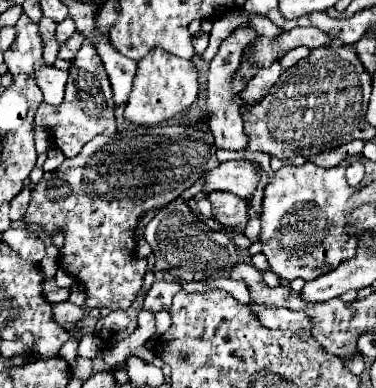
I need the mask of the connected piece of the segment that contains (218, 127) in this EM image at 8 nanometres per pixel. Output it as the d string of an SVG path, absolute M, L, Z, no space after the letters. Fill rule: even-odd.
M242 26L238 30L234 30L232 36L228 36L218 54L214 56L212 64L210 64L210 70L208 70L208 100L206 100L206 106L208 106L208 114L210 114L210 130L214 134L214 140L216 140L216 148L220 150L236 150L236 152L246 152L246 146L248 146L248 136L244 134L244 128L242 128L242 116L240 116L240 108L236 104L232 104L232 74L236 72L236 66L240 64L240 56L244 52L246 46L250 46L254 42L258 34L250 28L250 26Z

